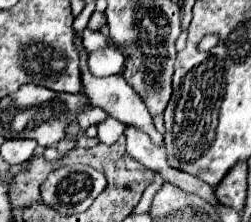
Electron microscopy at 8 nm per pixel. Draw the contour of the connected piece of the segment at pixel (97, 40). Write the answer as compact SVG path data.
M89 28L83 30L83 44L87 48L87 52L95 52L99 48L105 48L107 42L105 42L105 36L101 32L91 32Z

